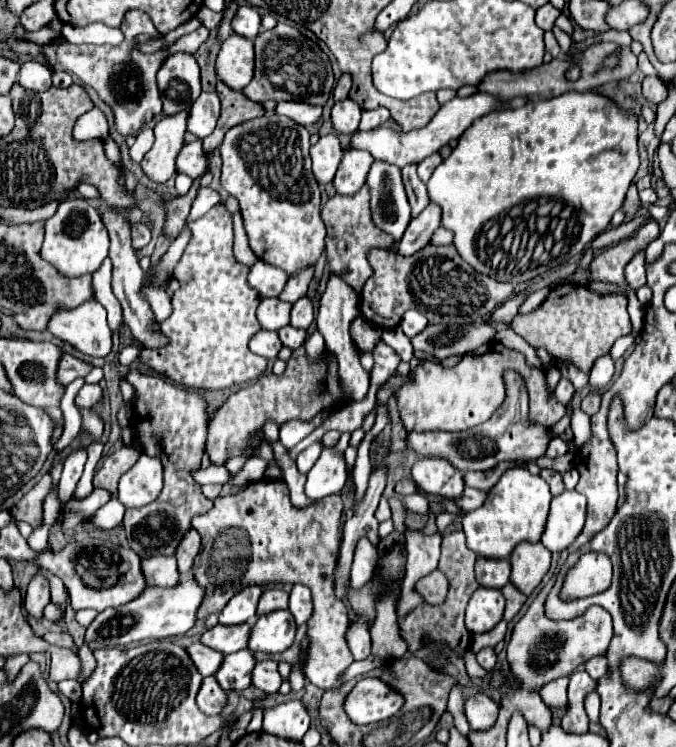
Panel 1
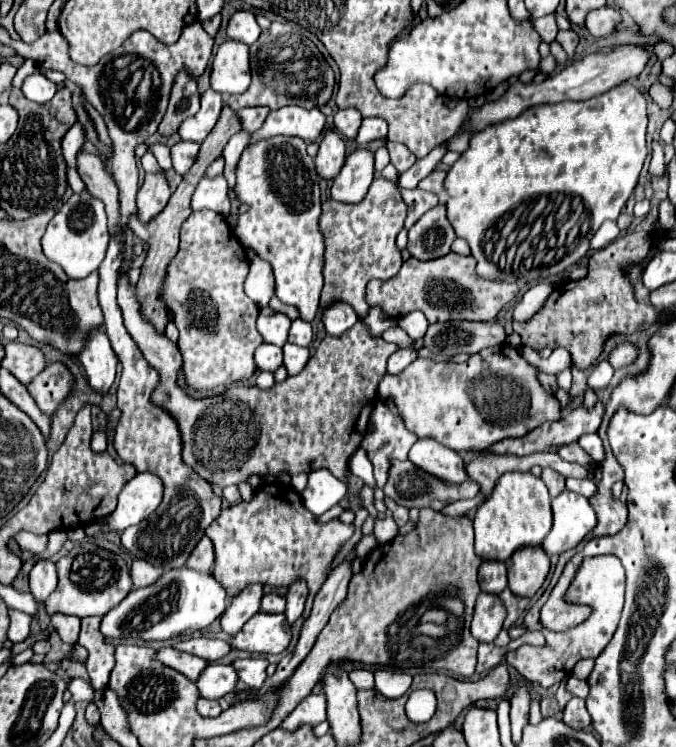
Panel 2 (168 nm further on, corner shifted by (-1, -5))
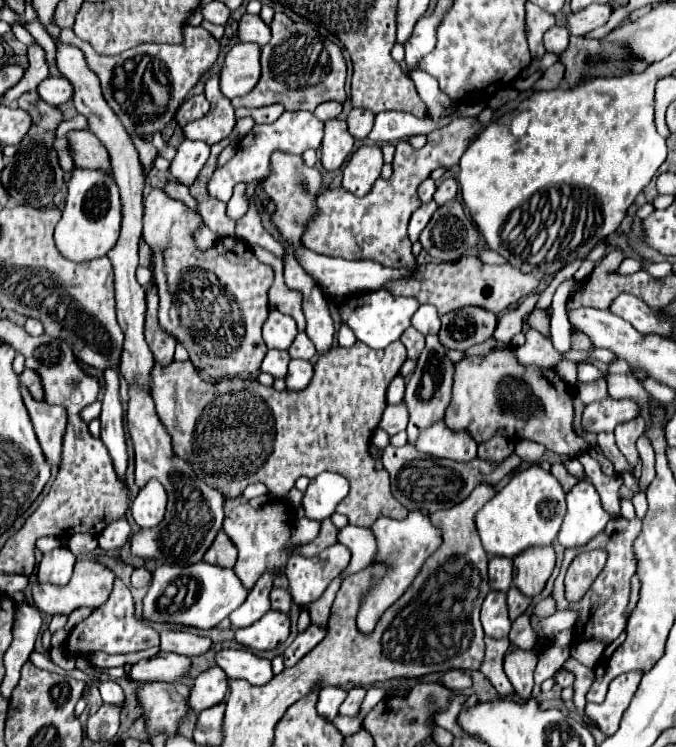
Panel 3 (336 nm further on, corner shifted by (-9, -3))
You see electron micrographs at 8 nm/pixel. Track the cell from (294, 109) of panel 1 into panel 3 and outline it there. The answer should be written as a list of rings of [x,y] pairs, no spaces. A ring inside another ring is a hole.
[[[285,111],[277,121],[269,123],[269,125],[255,125],[237,145],[235,157],[211,175],[211,179],[207,183],[207,193],[211,197],[227,203],[227,199],[231,197],[231,191],[237,183],[241,183],[241,181],[253,183],[253,181],[263,179],[263,175],[267,175],[271,151],[281,149],[281,151],[291,151],[291,153],[301,155],[307,149],[317,149],[323,139],[323,125],[325,123],[319,121],[311,111]]]

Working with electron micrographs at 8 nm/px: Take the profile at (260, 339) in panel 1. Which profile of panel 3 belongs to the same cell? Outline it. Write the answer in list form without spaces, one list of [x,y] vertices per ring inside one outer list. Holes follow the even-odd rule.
[[[271,349],[267,351],[265,359],[263,359],[263,365],[261,365],[261,371],[265,373],[271,373],[275,379],[279,377],[285,377],[287,375],[287,365],[289,365],[289,353],[287,351],[279,351],[279,349]]]

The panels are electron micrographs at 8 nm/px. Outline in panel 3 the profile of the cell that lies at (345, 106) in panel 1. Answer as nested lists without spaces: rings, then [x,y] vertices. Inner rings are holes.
[[[353,109],[347,117],[347,125],[349,125],[349,133],[355,139],[365,139],[373,127],[373,113],[367,109]]]

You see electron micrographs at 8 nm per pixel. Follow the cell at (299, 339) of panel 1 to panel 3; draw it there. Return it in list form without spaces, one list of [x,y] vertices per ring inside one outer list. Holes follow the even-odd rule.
[[[291,359],[289,373],[285,377],[289,391],[299,391],[309,385],[313,377],[313,363],[309,359]]]

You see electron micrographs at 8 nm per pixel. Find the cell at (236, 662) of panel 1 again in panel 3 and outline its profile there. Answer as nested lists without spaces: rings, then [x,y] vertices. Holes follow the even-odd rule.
[[[211,667],[207,671],[203,671],[195,683],[193,683],[193,689],[191,689],[191,697],[189,697],[189,705],[193,707],[195,713],[207,709],[207,707],[213,707],[217,703],[223,701],[227,689],[229,689],[229,683],[227,683],[227,675],[221,667]]]

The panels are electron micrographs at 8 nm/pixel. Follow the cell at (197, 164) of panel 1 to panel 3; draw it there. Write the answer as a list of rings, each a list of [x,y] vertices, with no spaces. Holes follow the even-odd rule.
[[[185,139],[177,147],[177,155],[171,161],[171,175],[183,185],[191,185],[195,181],[195,175],[199,175],[203,163],[209,157],[209,145],[203,141],[189,141]]]

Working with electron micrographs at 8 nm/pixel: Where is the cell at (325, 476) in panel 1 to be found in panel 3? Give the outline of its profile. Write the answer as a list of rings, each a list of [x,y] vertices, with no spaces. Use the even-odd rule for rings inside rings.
[[[321,473],[315,479],[311,479],[305,497],[303,507],[305,515],[317,521],[323,521],[331,517],[335,507],[347,497],[349,481],[343,479],[339,473]]]

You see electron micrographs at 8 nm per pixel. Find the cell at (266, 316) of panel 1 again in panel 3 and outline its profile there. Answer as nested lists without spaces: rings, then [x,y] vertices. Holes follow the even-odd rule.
[[[271,309],[267,321],[263,323],[263,339],[267,347],[269,349],[289,349],[295,335],[297,335],[295,319],[277,309]]]

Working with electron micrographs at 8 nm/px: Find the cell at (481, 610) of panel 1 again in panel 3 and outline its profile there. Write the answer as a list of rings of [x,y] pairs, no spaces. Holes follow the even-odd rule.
[[[489,591],[489,595],[483,601],[481,607],[481,623],[487,637],[507,637],[511,629],[511,619],[507,613],[505,593],[501,591]]]

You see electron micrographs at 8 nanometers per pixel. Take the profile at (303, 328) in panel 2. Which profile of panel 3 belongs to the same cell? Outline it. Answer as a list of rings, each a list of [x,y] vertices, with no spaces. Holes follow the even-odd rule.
[[[305,331],[297,333],[293,345],[289,347],[289,355],[295,357],[295,359],[313,359],[313,355],[315,355],[315,345],[311,343],[311,339],[307,337]]]

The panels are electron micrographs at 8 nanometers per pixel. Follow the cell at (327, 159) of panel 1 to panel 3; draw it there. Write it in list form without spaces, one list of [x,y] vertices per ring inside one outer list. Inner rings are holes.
[[[329,119],[325,123],[325,137],[321,145],[321,165],[327,171],[337,171],[353,149],[353,137],[343,119]]]

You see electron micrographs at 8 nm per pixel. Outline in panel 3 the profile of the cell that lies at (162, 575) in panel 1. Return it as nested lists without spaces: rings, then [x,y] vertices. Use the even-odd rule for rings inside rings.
[[[137,567],[131,575],[131,583],[133,587],[147,587],[151,583],[151,571],[145,567]]]

